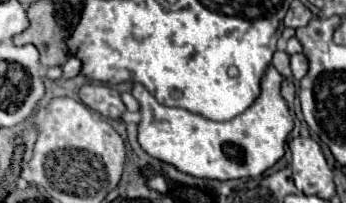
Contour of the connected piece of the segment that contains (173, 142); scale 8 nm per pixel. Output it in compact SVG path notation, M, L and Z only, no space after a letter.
M269 65L261 79L261 97L241 115L217 123L181 107L161 105L143 85L133 85L133 97L141 103L139 143L151 155L171 163L183 173L205 179L241 179L259 177L285 155L285 139L293 129L293 119L281 97L279 71Z

